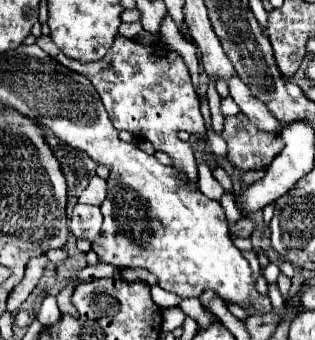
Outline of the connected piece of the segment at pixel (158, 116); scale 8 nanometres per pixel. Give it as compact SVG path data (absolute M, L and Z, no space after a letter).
M40 35L36 45L68 69L78 71L92 81L112 125L118 131L128 131L138 139L148 139L156 151L164 151L172 157L172 167L182 171L188 183L198 183L192 145L180 141L178 131L184 129L190 135L206 135L208 129L200 113L198 95L192 87L188 69L176 51L170 51L162 45L142 45L134 39L116 35L106 57L92 63L80 63L64 57L64 53L60 53L60 49L56 49L52 39L46 35Z

